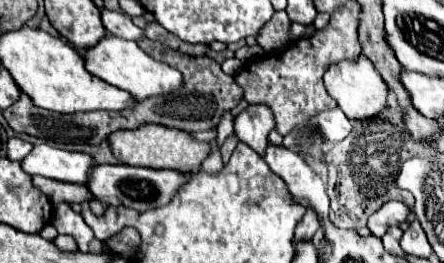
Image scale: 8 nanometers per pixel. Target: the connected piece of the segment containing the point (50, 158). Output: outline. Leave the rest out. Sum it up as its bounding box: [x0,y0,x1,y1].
[21,144,95,184]

